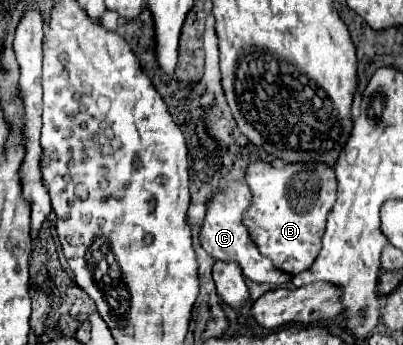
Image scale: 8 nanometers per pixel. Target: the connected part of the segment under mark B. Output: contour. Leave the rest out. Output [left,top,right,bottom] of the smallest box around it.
[244,162,336,276]

